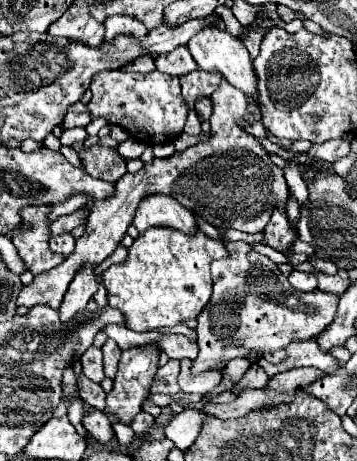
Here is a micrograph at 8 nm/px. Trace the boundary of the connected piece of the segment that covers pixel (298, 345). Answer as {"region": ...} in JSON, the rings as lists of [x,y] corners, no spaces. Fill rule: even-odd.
{"region":[[[313,338],[313,340],[301,340],[301,342],[293,342],[289,344],[287,348],[287,360],[283,364],[269,364],[269,362],[259,362],[265,372],[271,376],[275,372],[283,372],[283,370],[293,370],[297,366],[313,366],[313,368],[319,368],[323,370],[325,374],[335,374],[337,368],[341,366],[337,362],[337,358],[333,358],[329,352],[323,352],[319,348],[319,342]]]}

